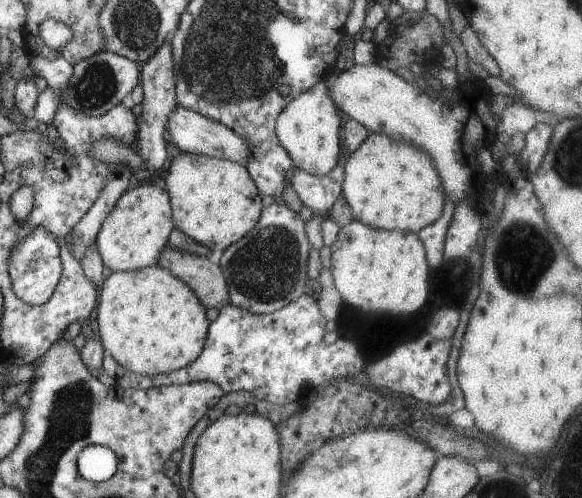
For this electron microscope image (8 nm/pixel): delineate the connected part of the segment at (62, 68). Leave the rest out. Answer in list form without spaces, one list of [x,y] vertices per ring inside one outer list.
[[[27,54],[30,72],[42,77],[46,81],[47,88],[54,92],[62,92],[68,86],[68,78],[72,75],[73,66],[64,58],[48,60],[36,54]]]

